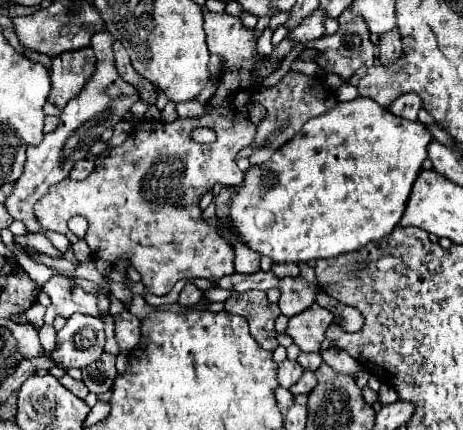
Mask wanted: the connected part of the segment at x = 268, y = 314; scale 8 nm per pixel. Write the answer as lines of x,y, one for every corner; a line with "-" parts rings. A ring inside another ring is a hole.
264,291
232,293
224,301
224,311
242,315
250,325
252,337
258,341
258,345
262,349
274,351
278,347
274,321
280,315
280,309
278,309
278,305
274,305
266,299

